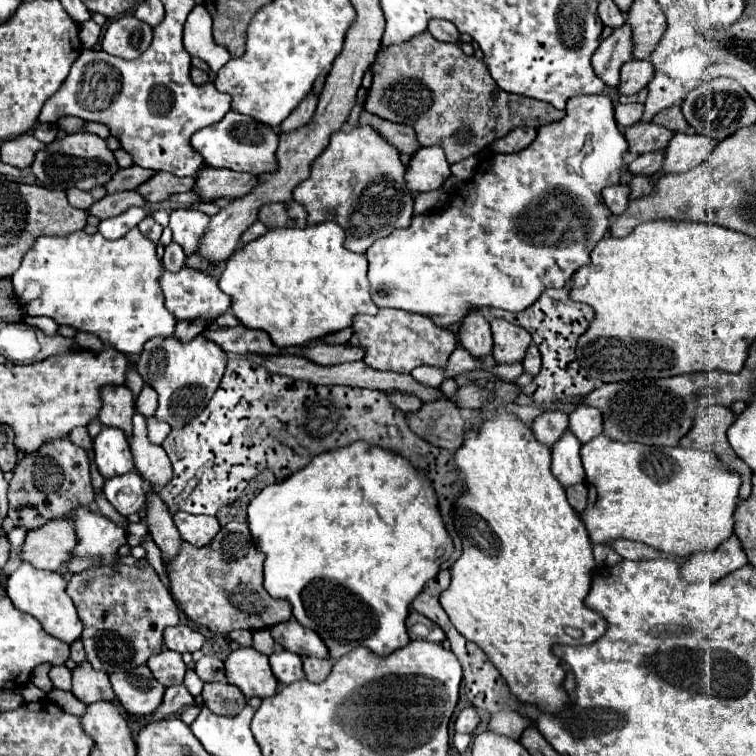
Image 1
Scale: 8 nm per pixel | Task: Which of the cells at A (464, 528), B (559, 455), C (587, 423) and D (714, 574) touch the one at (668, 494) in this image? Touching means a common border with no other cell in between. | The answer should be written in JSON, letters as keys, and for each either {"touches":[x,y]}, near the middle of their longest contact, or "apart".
{"A":{"touches":[586,529]},"B":{"touches":[581,462]},"C":{"touches":[592,438]},"D":{"touches":[711,550]}}

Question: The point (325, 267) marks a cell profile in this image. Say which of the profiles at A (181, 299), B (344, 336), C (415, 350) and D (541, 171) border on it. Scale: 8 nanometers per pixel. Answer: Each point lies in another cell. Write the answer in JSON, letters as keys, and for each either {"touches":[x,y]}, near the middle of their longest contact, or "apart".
{"A":{"touches":[225,293]},"B":{"touches":[334,332]},"C":{"touches":[364,313]},"D":{"touches":[368,282]}}

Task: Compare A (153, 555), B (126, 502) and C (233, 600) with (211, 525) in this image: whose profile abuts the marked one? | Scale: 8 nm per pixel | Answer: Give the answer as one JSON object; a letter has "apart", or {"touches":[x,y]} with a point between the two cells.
{"A":"apart","B":"apart","C":{"touches":[203,545]}}

